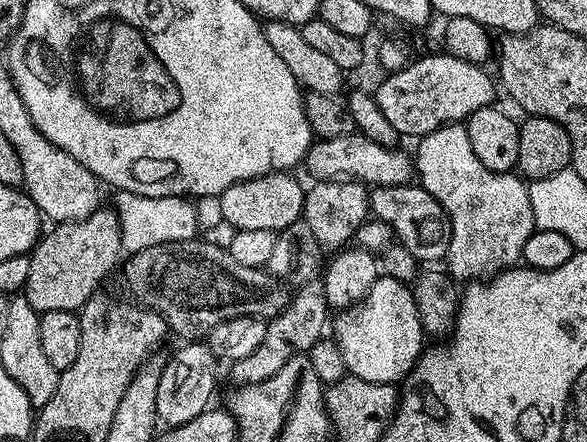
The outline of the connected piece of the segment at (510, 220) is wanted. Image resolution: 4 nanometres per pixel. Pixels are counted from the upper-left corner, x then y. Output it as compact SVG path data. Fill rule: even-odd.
M464 122L449 123L434 131L425 131L420 139L421 144L415 150L415 171L419 184L442 206L450 221L447 256L450 276L458 281L488 281L508 271L522 258L524 245L535 230L529 183L520 174L487 169L483 161L475 157L475 149L471 149L471 137L467 137Z

